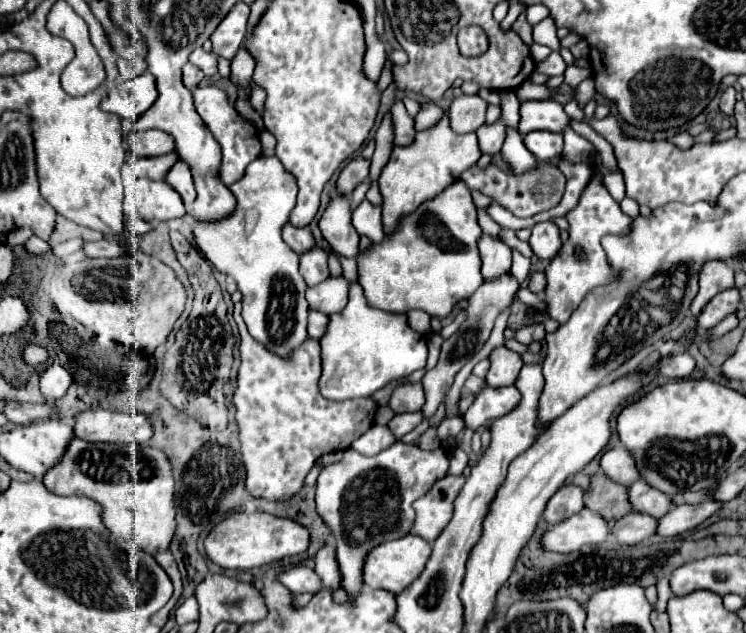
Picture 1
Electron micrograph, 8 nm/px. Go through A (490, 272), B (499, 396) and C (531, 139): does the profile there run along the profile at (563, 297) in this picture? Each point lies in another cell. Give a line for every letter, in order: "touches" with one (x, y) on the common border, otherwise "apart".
A: apart
B: apart
C: touches (563, 145)

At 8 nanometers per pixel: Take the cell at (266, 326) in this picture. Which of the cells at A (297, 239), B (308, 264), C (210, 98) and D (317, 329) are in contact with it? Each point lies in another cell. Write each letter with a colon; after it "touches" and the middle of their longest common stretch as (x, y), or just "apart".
A: touches (286, 243)
B: touches (300, 272)
C: touches (244, 170)
D: touches (307, 323)

